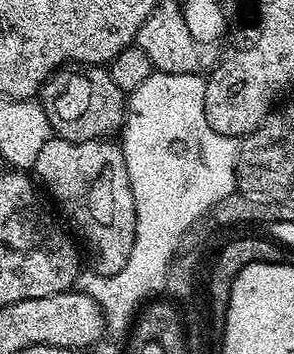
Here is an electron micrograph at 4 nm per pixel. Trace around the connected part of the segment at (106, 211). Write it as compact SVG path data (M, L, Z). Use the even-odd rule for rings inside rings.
M53 137L41 145L33 168L34 178L47 186L48 193L79 230L78 238L87 242L95 258L94 270L101 275L125 269L135 240L135 202L133 189L129 189L127 160L122 146L113 142L102 138L70 143Z

